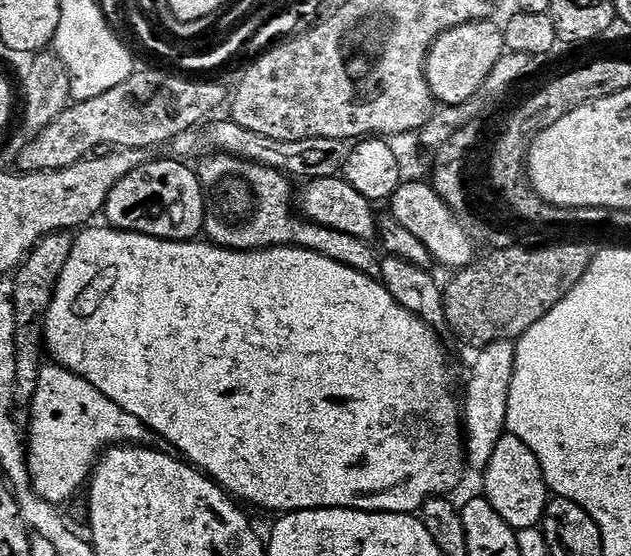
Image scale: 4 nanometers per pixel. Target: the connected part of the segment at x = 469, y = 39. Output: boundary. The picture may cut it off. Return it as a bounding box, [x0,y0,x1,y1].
[425,19,507,105]

